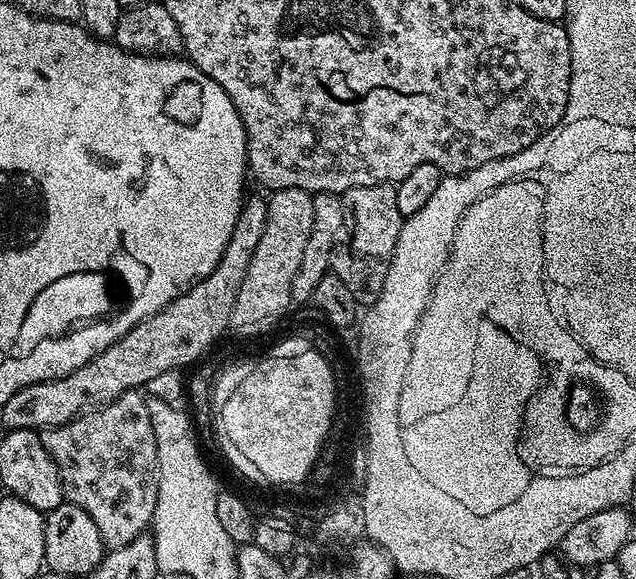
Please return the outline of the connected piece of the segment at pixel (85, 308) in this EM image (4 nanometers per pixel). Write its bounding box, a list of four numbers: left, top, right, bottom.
[16,271,109,354]

